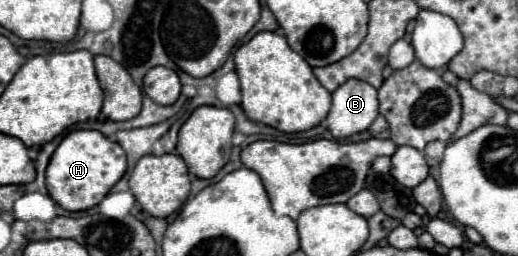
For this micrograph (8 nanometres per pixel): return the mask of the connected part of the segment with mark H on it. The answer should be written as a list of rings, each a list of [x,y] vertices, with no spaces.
[[[72,130],[54,150],[46,168],[46,188],[56,204],[68,212],[94,208],[126,172],[126,154],[118,142],[110,142],[96,130]]]

